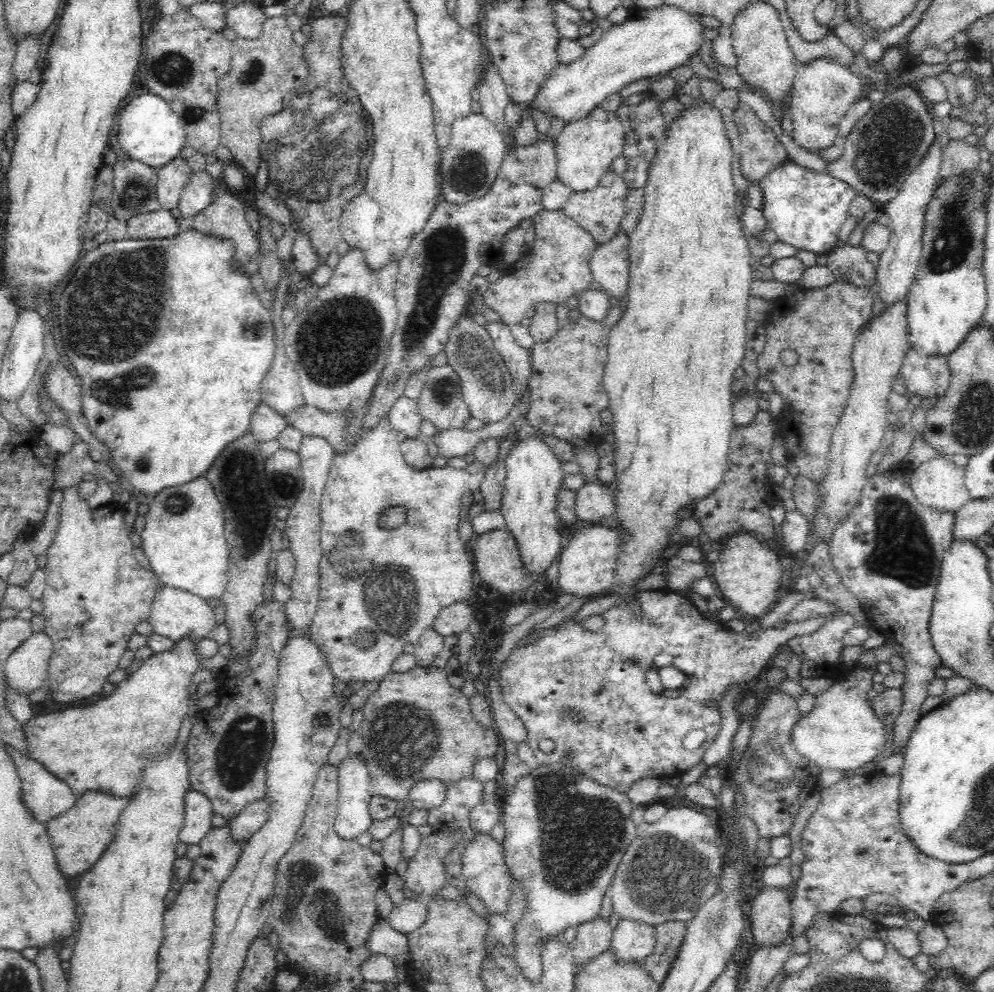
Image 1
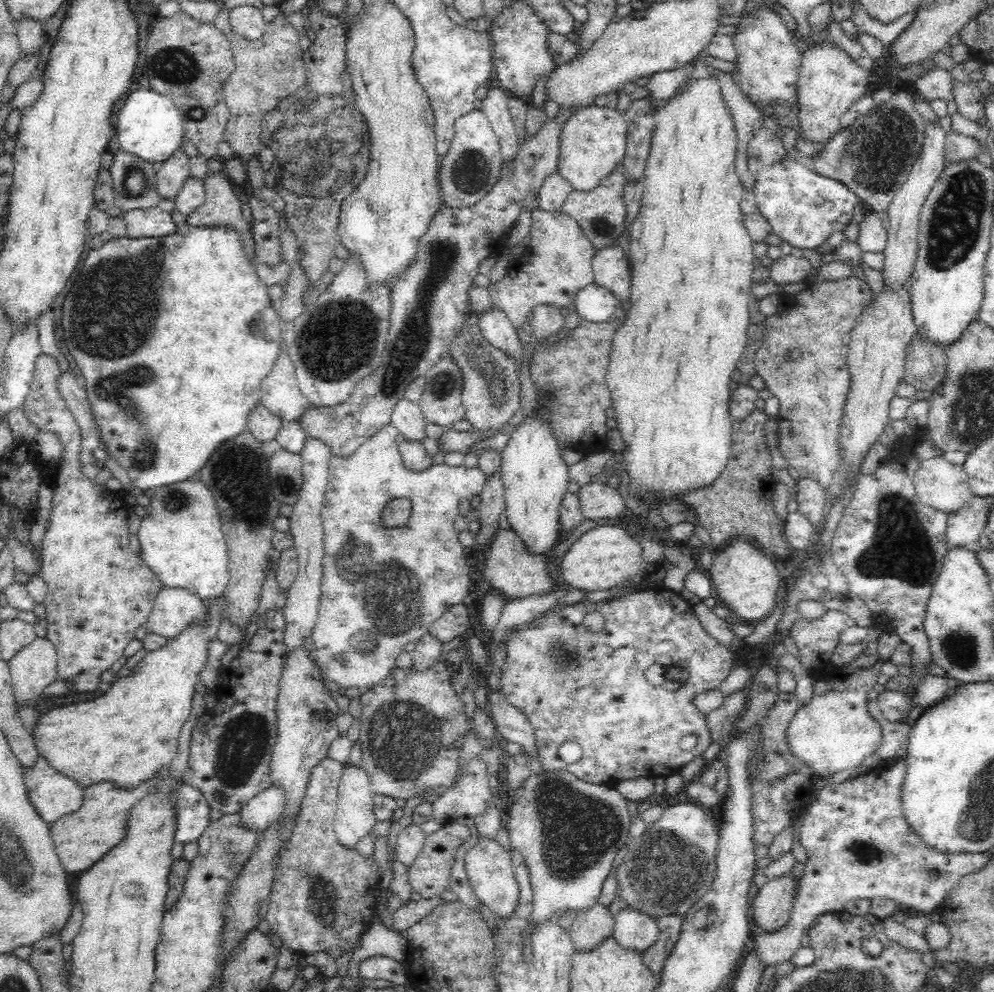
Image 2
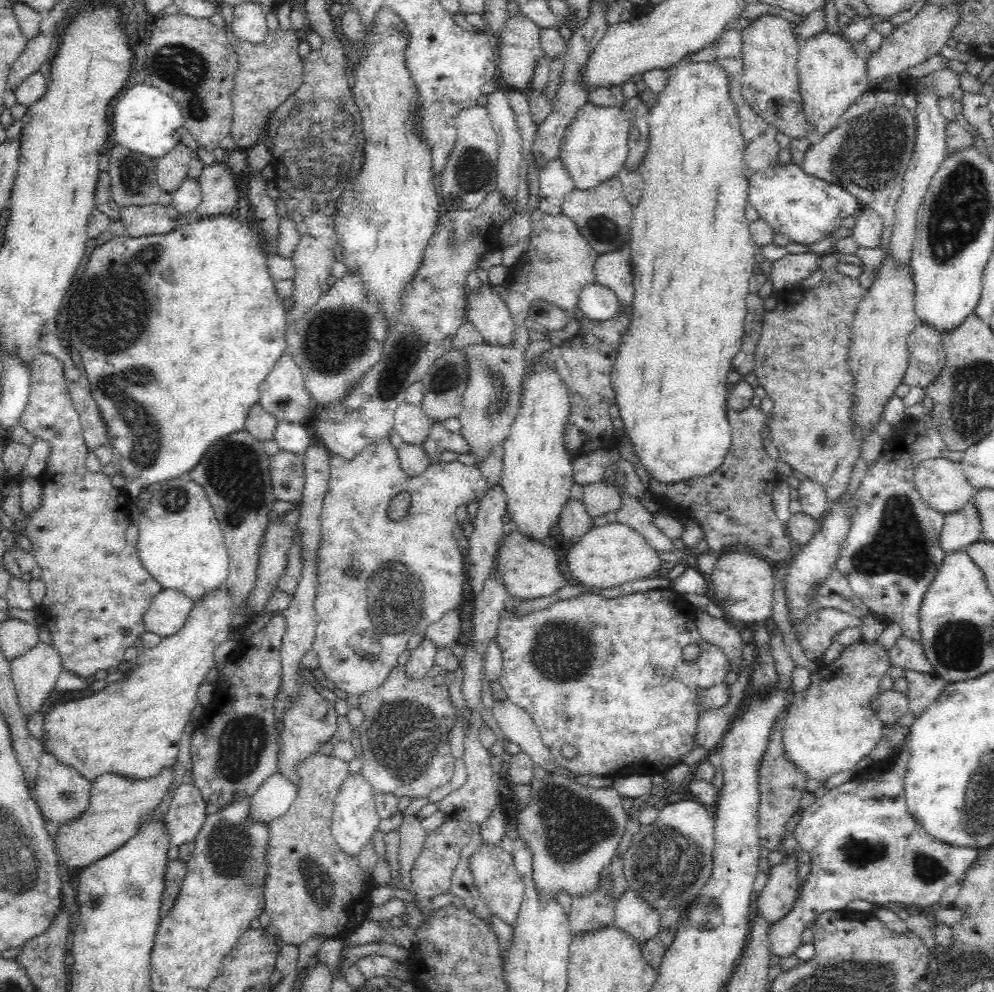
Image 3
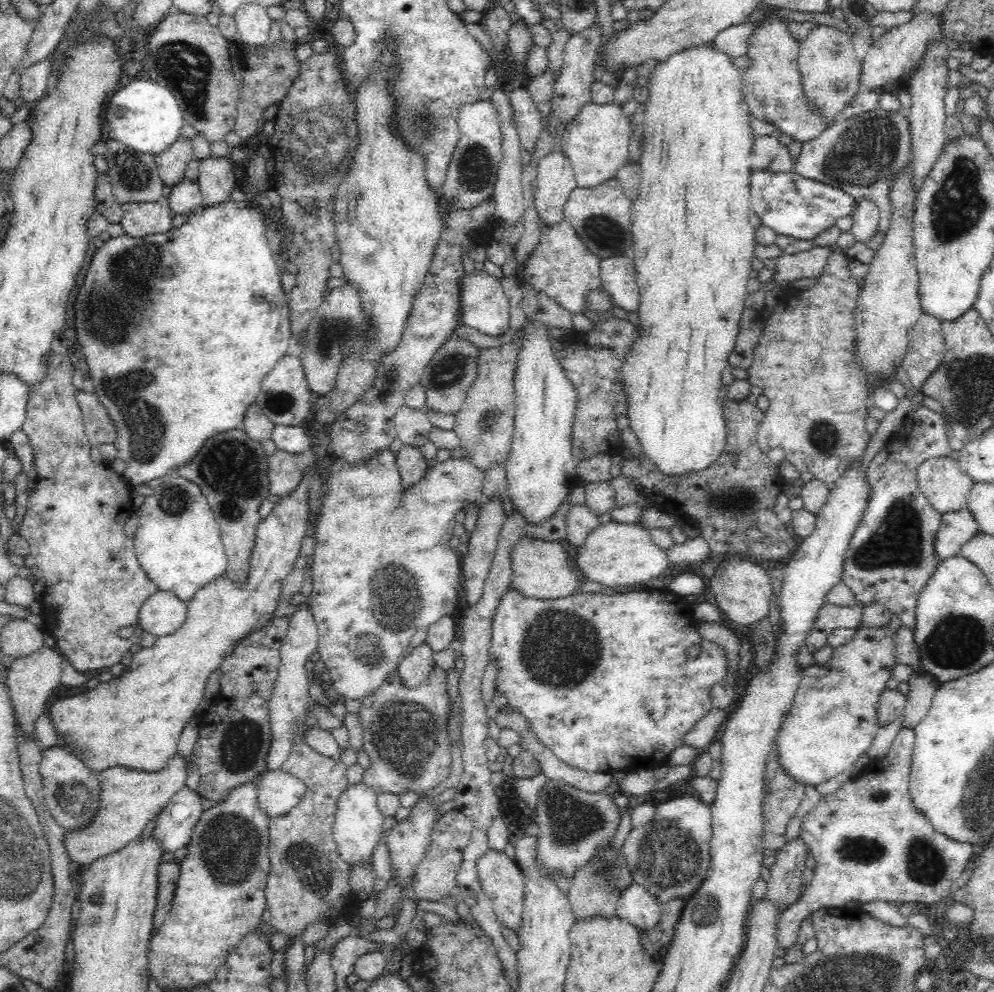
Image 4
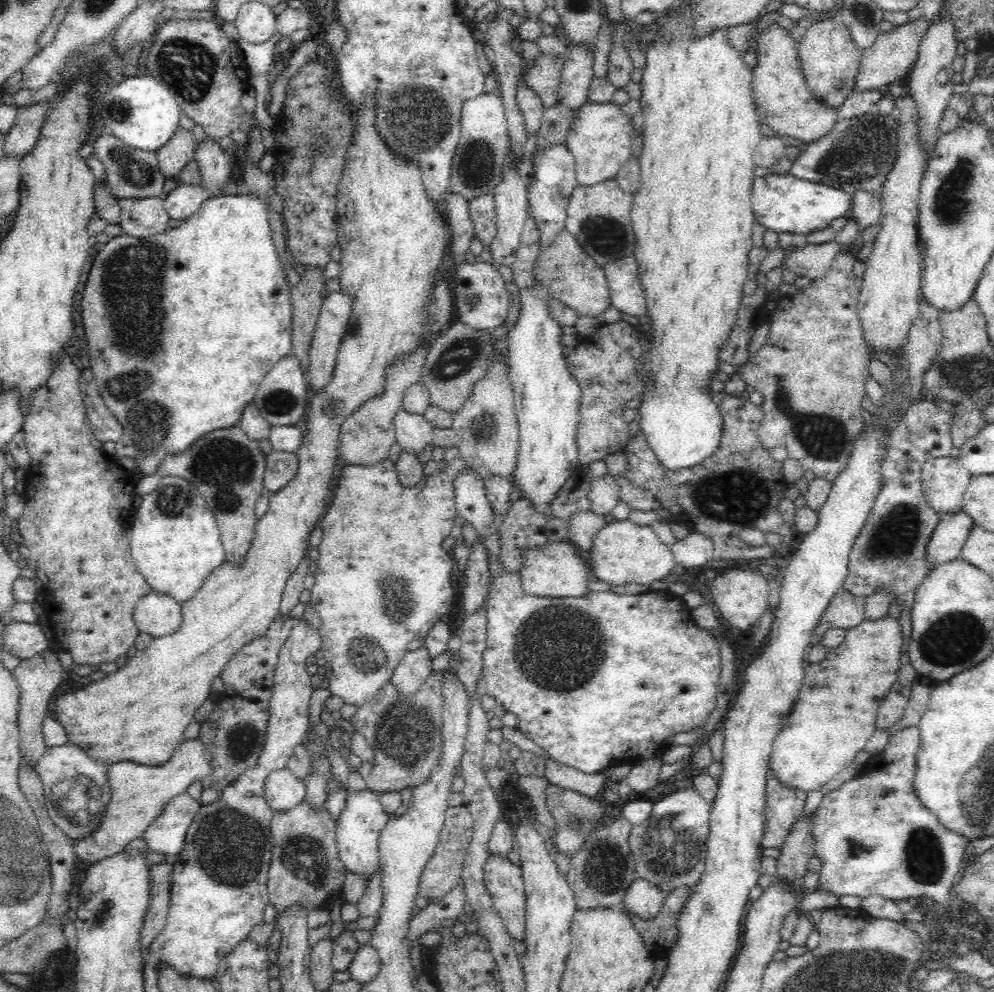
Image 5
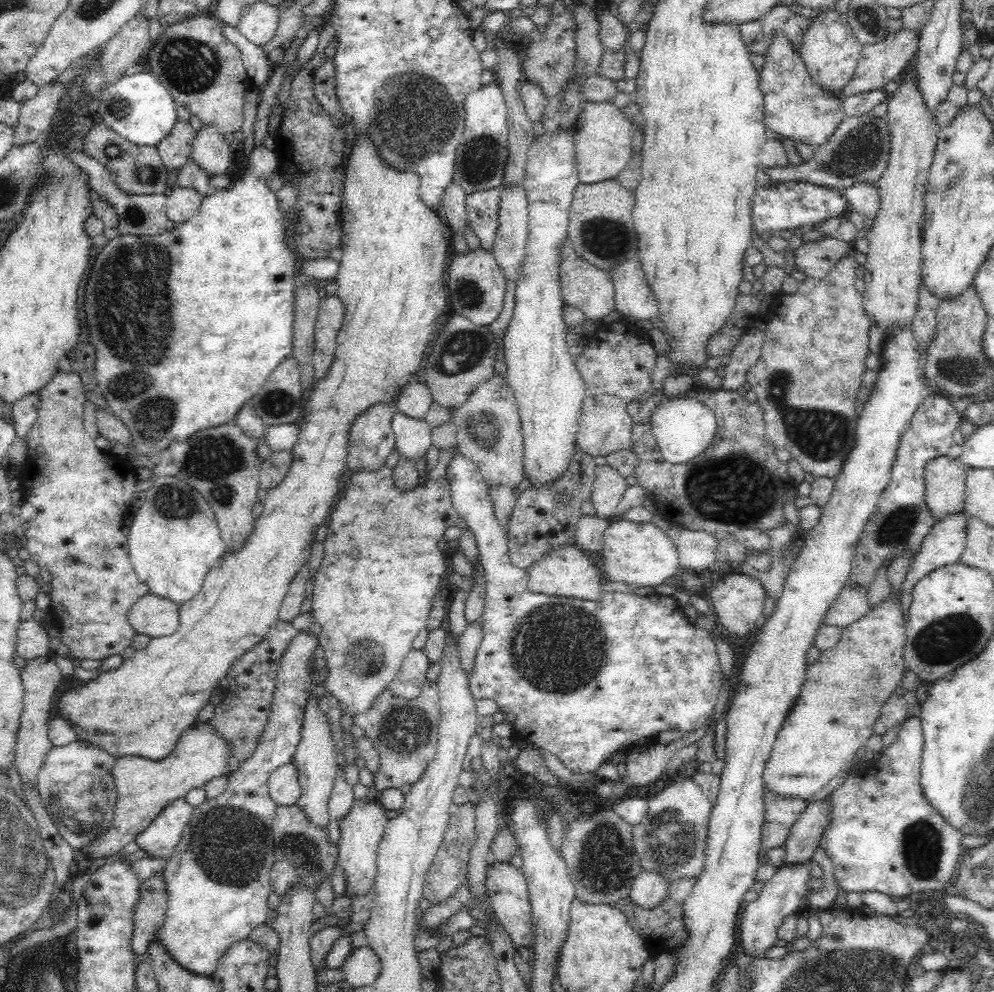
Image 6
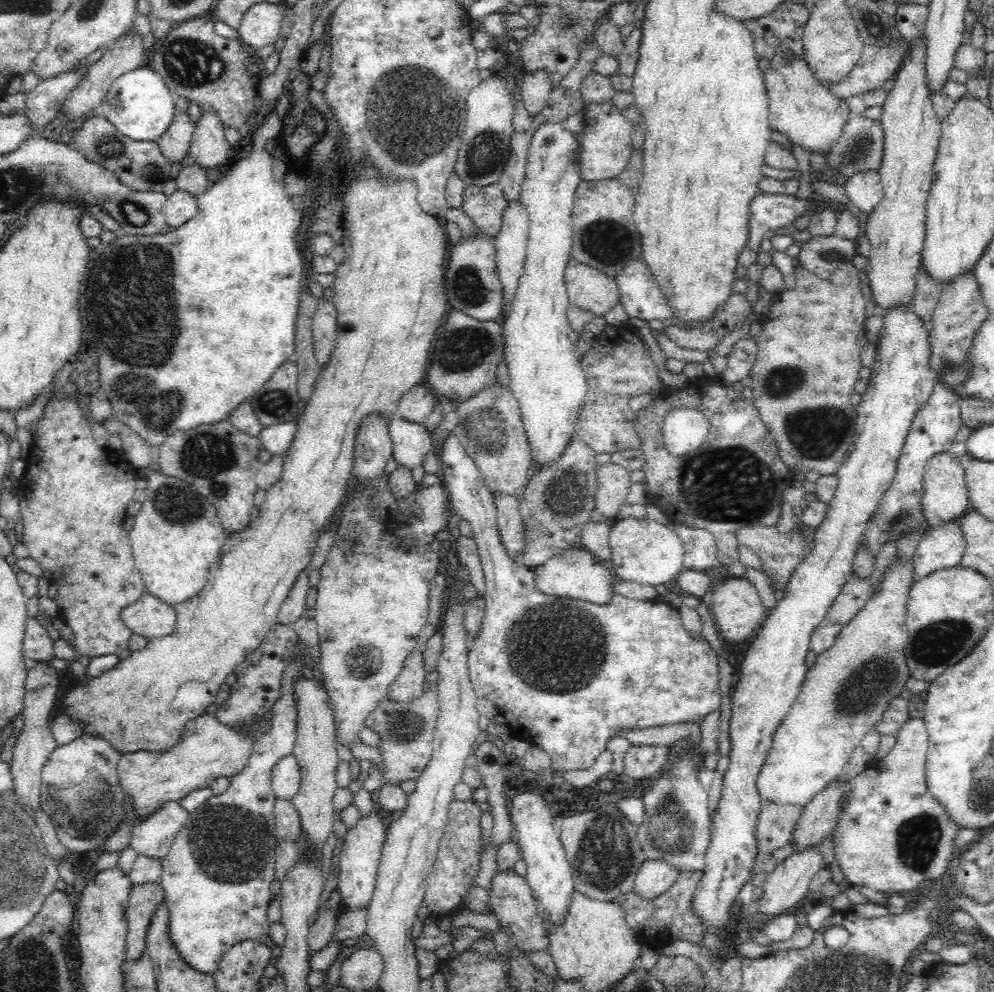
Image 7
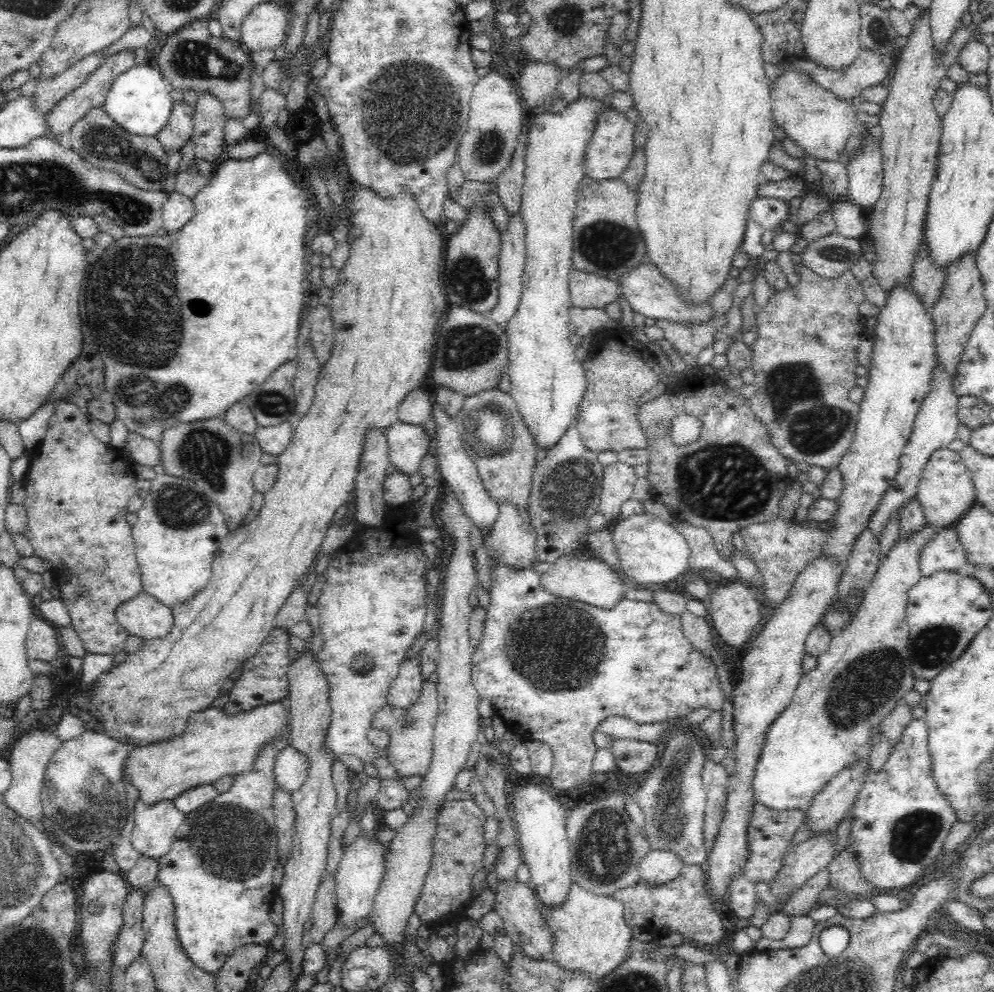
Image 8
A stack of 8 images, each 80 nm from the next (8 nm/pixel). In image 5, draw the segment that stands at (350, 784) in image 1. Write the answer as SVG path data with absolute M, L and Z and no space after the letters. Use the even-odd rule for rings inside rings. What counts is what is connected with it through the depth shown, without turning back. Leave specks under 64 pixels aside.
M368 788L360 792L350 791L346 806L335 824L335 838L339 849L339 858L348 872L372 880L379 868L379 836L389 821L376 793Z

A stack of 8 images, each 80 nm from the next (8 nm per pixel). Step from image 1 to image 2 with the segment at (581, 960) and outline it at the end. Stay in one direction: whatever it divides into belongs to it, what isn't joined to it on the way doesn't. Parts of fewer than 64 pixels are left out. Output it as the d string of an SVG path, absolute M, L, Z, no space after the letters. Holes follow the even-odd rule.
M598 901L587 910L578 910L574 914L576 916L569 927L569 935L576 950L590 950L613 933L614 916L608 906Z

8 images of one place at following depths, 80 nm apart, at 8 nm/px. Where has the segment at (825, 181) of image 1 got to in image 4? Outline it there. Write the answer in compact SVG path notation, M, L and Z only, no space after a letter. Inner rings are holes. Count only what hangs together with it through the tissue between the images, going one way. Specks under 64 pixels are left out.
M753 170L750 181L750 208L762 220L762 225L802 240L812 240L816 234L834 226L837 218L852 214L857 200L842 189L800 176L796 171L772 172Z

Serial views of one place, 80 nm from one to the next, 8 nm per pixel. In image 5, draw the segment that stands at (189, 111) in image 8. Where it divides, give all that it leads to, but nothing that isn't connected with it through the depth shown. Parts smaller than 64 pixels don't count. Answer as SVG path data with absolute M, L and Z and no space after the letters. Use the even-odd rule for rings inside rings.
M179 125L170 140L160 146L158 161L166 179L177 177L186 163L194 159L196 144L193 131Z

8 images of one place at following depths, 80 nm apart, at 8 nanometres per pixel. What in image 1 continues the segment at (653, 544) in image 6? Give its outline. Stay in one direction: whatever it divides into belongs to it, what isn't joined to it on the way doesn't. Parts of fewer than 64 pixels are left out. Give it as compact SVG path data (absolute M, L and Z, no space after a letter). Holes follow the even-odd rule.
M601 524L584 527L574 535L560 554L558 586L566 594L574 594L578 598L610 592L615 584L615 568L620 545L621 534L618 530Z

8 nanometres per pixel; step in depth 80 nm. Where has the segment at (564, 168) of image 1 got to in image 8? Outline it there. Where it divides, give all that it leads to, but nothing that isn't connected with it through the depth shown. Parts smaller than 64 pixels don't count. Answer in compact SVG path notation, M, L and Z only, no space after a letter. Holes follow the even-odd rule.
M612 106L604 109L597 118L592 140L588 143L584 172L596 180L618 178L630 164L635 148L635 124Z

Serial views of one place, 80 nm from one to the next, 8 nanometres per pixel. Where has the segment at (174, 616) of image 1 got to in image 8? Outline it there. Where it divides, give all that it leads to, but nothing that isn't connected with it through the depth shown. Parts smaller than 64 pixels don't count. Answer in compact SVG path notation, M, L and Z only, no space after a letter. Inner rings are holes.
M144 592L116 606L114 616L128 635L143 640L163 638L169 634L174 622L172 609Z

